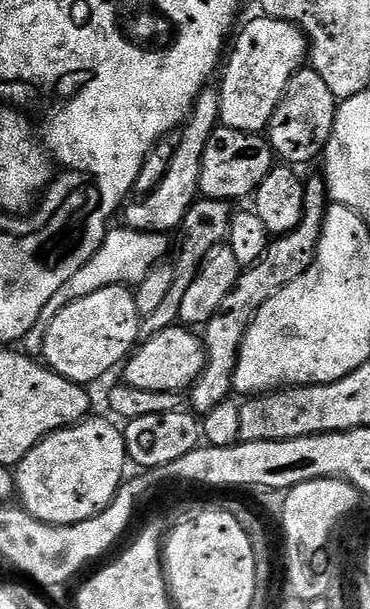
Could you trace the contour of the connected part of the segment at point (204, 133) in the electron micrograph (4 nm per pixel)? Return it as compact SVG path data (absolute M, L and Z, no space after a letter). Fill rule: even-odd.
M206 87L192 104L192 111L182 126L179 134L180 142L175 142L172 157L166 167L166 175L158 187L143 199L136 199L132 206L129 204L127 228L137 229L138 232L171 234L176 231L190 211L191 207L201 196L200 172L202 171L202 151L206 151L206 143L210 135L220 125L220 91L216 87Z

